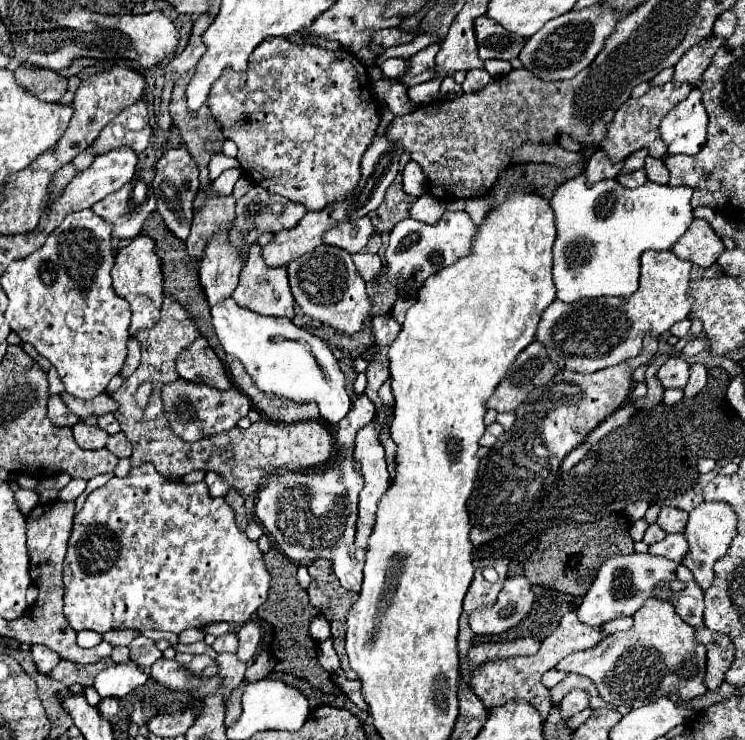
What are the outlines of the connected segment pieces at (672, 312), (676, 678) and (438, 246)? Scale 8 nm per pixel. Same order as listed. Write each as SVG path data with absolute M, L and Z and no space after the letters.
M645 251L641 255L639 289L631 297L595 297L575 303L555 299L541 317L537 341L545 345L549 359L555 361L559 369L573 369L577 373L595 373L637 357L647 333L659 337L677 321L689 317L693 305L689 295L689 271L691 261L679 259L673 251Z
M649 597L641 609L635 613L635 625L629 631L621 631L621 633L613 633L609 637L605 637L597 647L587 649L587 651L579 651L579 653L571 653L569 657L565 657L557 669L563 671L573 671L579 675L589 677L599 695L611 703L613 707L643 707L647 703L655 703L659 697L667 695L667 693L675 693L681 699L689 701L695 699L699 695L703 695L707 691L703 677L705 677L705 645L695 641L695 629L691 625L687 625L675 611L675 607L667 601L659 601L655 597Z
M445 211L435 225L427 225L411 217L399 221L391 231L391 239L385 251L385 275L377 277L379 289L387 289L391 285L399 287L409 281L421 285L429 275L437 273L443 267L453 265L455 261L459 261L459 257L471 253L475 233L477 225L465 211Z

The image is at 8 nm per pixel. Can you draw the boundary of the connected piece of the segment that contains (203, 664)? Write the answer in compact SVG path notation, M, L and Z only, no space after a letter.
M195 655L193 661L185 667L189 673L193 673L193 677L205 679L205 677L213 677L219 673L219 667L215 665L215 661L207 655Z

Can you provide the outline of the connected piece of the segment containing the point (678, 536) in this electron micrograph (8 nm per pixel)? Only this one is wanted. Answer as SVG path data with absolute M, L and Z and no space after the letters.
M669 533L663 541L651 545L649 553L681 563L683 557L687 555L687 539L685 539L683 533Z

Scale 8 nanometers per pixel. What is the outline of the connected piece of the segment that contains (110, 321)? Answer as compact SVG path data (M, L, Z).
M91 209L71 213L47 237L41 249L13 261L1 277L1 287L9 297L5 319L9 321L11 329L21 337L23 343L31 343L39 355L51 361L59 373L59 379L65 383L67 393L75 395L77 399L93 399L103 393L109 381L121 371L127 357L131 309L127 301L119 299L111 287L111 269L115 263L111 239L111 223L103 221Z

